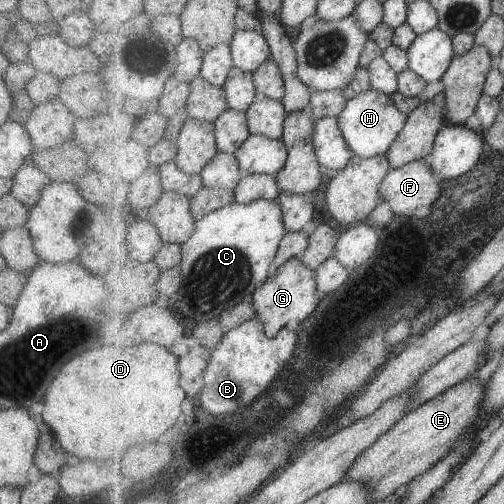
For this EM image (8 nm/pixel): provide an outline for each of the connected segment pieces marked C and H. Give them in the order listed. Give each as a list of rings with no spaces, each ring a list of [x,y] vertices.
[[[261,173],[246,174],[234,192],[236,202],[197,220],[195,234],[182,244],[183,262],[180,267],[183,272],[183,286],[180,288],[179,302],[173,304],[172,308],[176,310],[179,308],[177,312],[181,312],[180,316],[191,318],[197,325],[219,319],[224,310],[251,298],[257,287],[265,284],[273,276],[275,256],[287,232],[283,208],[278,202],[281,188],[277,184],[276,176]]]
[[[373,89],[348,99],[347,106],[338,119],[349,148],[352,148],[355,155],[367,159],[385,155],[391,150],[393,142],[399,138],[401,130],[407,124],[408,115],[397,108],[391,95]]]

